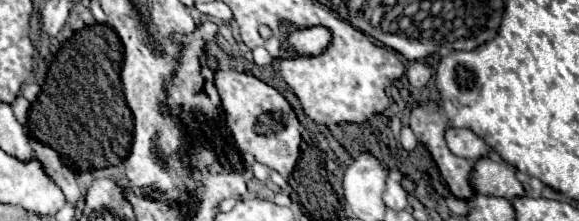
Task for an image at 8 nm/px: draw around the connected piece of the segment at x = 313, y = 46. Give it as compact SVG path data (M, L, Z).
M315 26L309 30L295 30L293 34L289 34L287 44L295 50L295 54L305 56L321 54L321 50L329 46L329 30L325 30L323 26Z

